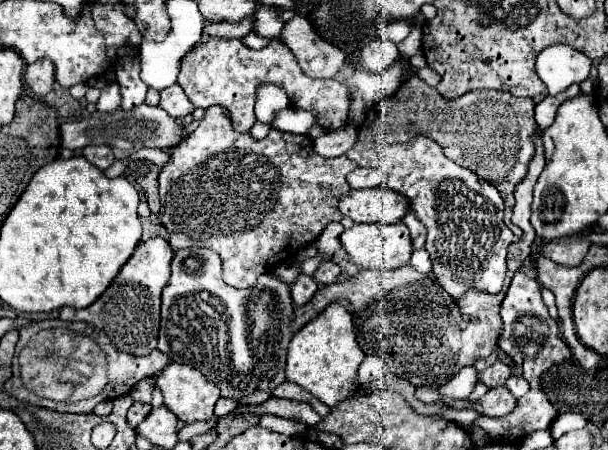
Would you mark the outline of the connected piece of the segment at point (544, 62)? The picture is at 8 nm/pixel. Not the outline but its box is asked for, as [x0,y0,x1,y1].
[537,45,591,95]

